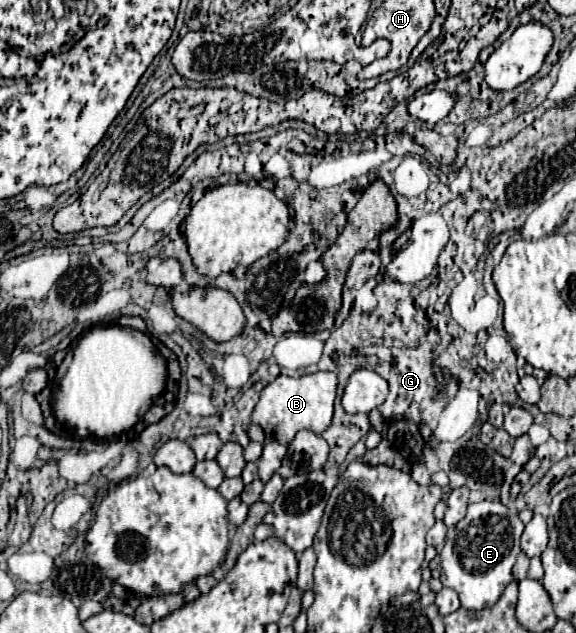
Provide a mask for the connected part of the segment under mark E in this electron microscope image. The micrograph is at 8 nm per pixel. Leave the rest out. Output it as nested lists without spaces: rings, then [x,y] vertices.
[[[479,501],[469,503],[467,515],[449,529],[443,547],[439,549],[441,559],[441,583],[459,595],[461,607],[485,609],[493,607],[501,597],[503,589],[515,579],[513,565],[521,553],[519,539],[523,523],[515,511],[505,507],[501,501]]]

